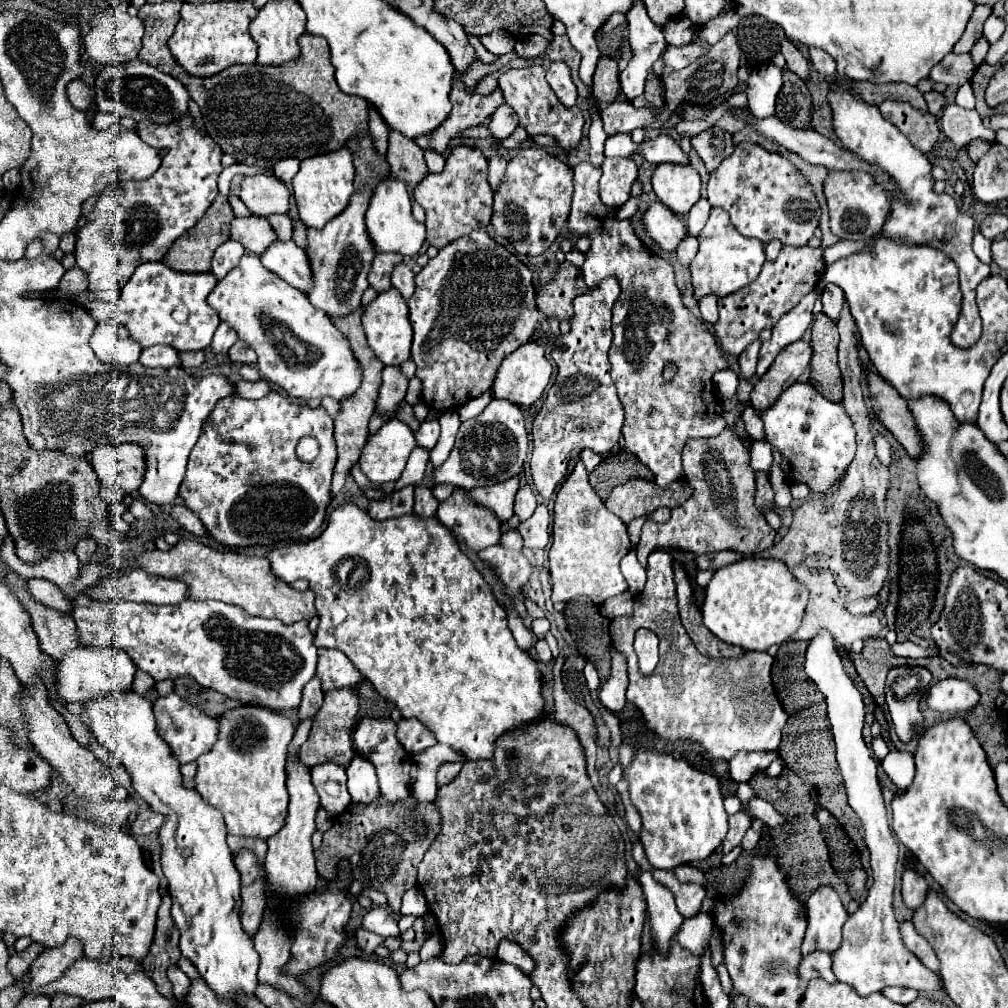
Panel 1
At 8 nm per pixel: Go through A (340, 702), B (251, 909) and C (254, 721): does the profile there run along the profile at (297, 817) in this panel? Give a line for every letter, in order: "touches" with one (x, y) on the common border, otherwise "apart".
A: touches (304, 763)
B: touches (263, 909)
C: touches (287, 801)

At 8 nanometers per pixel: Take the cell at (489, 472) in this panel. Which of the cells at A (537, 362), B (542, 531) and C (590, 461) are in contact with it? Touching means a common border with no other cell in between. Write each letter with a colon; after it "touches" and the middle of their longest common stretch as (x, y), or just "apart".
A: touches (509, 401)
B: apart
C: apart

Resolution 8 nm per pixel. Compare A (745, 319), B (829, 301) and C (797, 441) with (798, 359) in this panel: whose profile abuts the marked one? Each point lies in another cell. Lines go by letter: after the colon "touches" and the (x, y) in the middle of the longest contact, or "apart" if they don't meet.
A: apart
B: apart
C: touches (777, 398)

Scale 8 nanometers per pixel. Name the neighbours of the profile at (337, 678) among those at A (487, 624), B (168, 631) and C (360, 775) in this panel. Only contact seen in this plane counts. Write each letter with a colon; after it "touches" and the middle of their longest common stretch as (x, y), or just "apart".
A: touches (348, 657)
B: touches (317, 661)
C: apart

